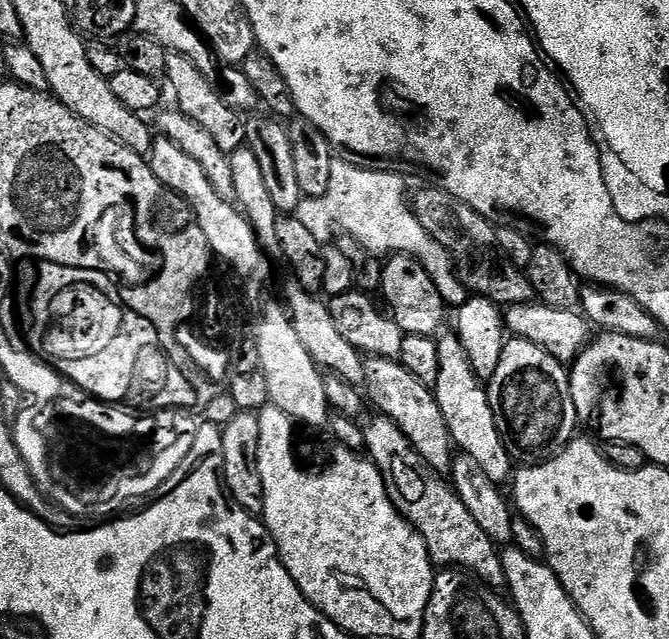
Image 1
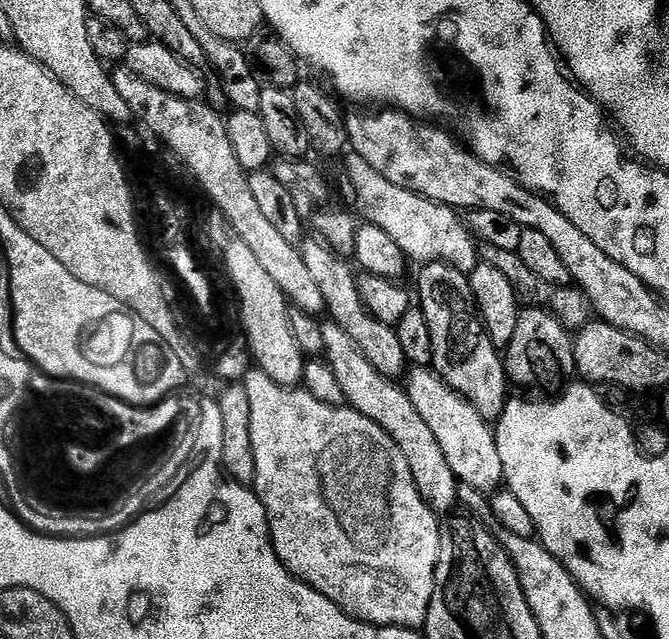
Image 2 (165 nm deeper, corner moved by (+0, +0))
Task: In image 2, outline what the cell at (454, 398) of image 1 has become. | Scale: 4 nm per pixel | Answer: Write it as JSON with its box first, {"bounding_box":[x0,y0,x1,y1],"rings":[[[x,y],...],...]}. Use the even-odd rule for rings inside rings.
{"bounding_box":[415,264,510,422],"rings":[[[426,264],[419,269],[420,277],[416,280],[415,295],[419,300],[419,308],[426,314],[426,326],[430,326],[430,342],[434,346],[432,368],[436,375],[442,377],[453,390],[474,408],[487,422],[495,422],[504,413],[504,407],[510,399],[510,381],[505,361],[501,353],[490,342],[484,330],[484,322],[476,311],[476,299],[468,276],[454,270],[449,264]]]}

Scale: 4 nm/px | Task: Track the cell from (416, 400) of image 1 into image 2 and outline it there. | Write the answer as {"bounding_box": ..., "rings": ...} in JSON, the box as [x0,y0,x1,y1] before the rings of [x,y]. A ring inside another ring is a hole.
{"bounding_box":[302,238,409,378],"rings":[[[314,238],[303,241],[302,251],[306,266],[310,269],[310,274],[314,277],[322,294],[327,319],[331,323],[342,326],[342,330],[346,330],[346,334],[350,334],[350,338],[354,340],[354,346],[358,346],[358,350],[362,350],[362,354],[366,356],[370,366],[374,366],[374,370],[378,370],[378,374],[391,378],[399,378],[400,375],[403,377],[409,367],[409,362],[406,353],[402,351],[402,346],[398,343],[395,327],[378,322],[366,310],[362,296],[358,294],[357,273],[352,272],[353,265],[346,264],[346,260],[341,255],[331,252],[325,244]]]}

